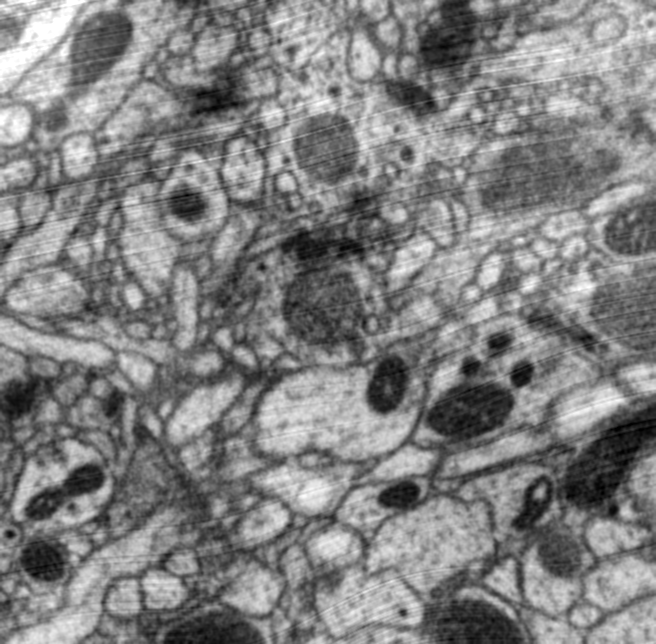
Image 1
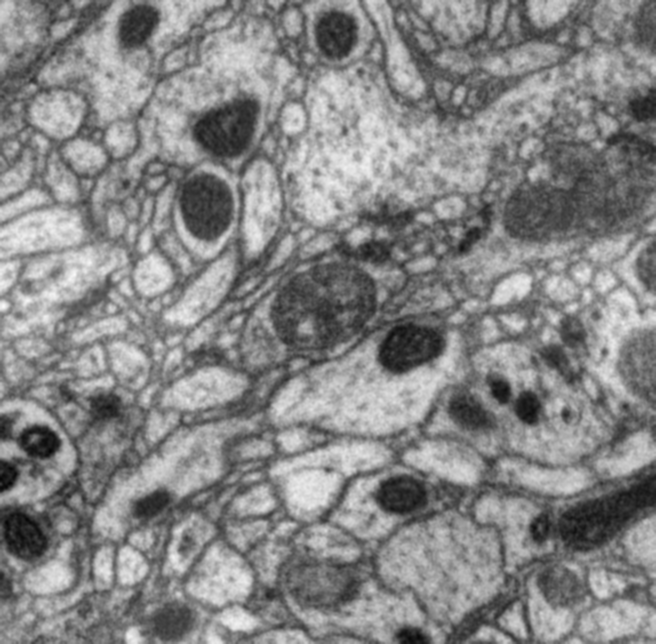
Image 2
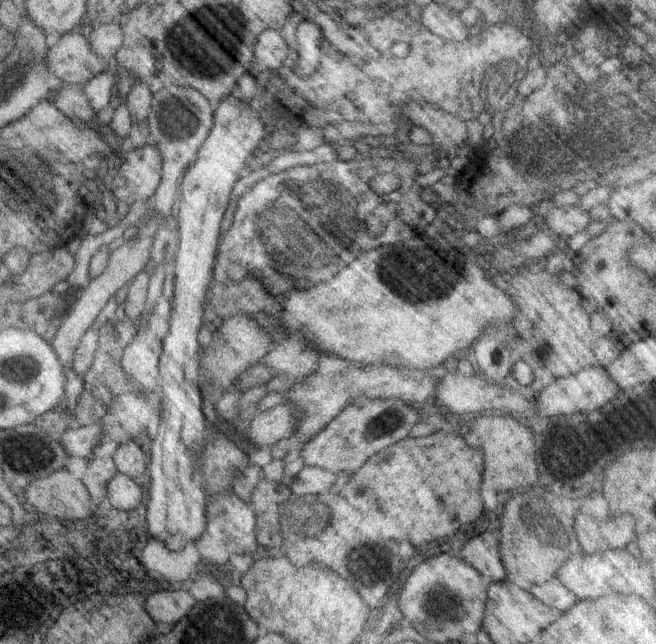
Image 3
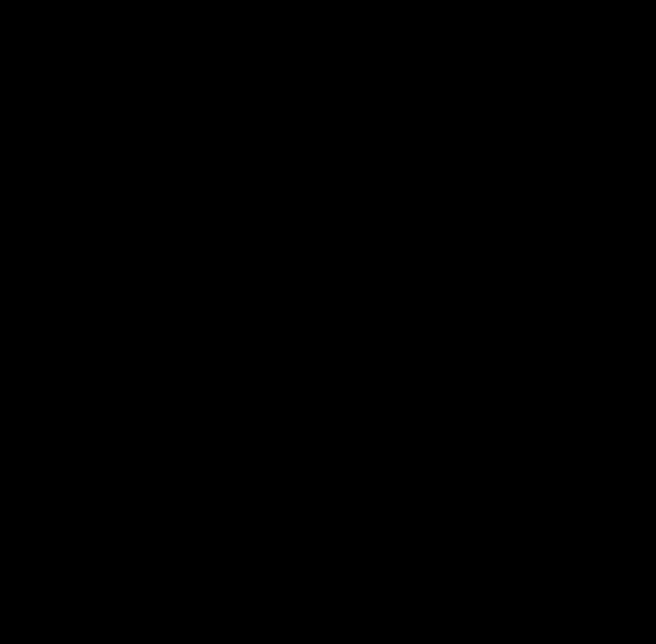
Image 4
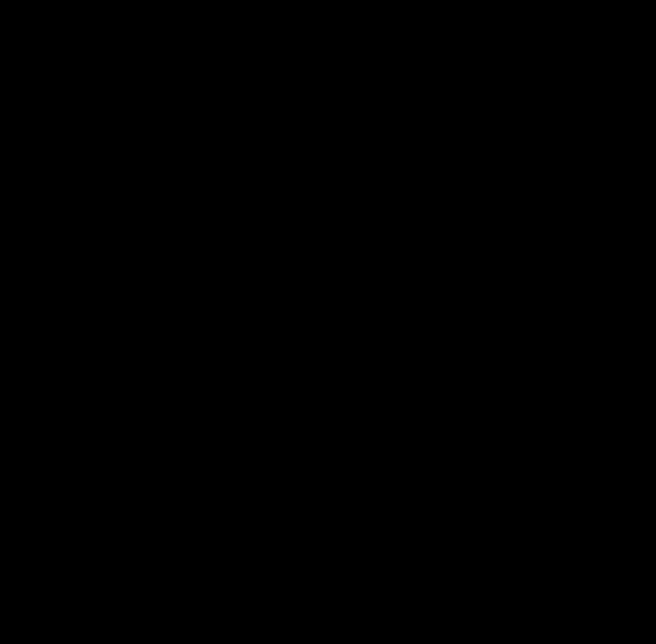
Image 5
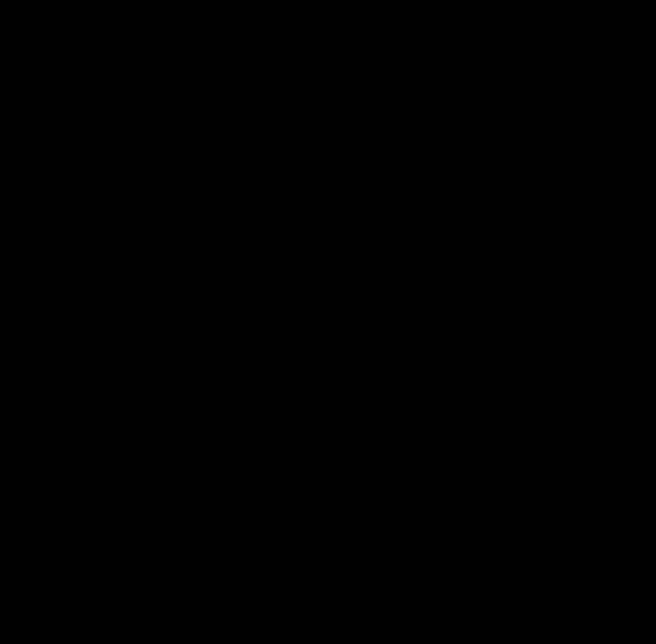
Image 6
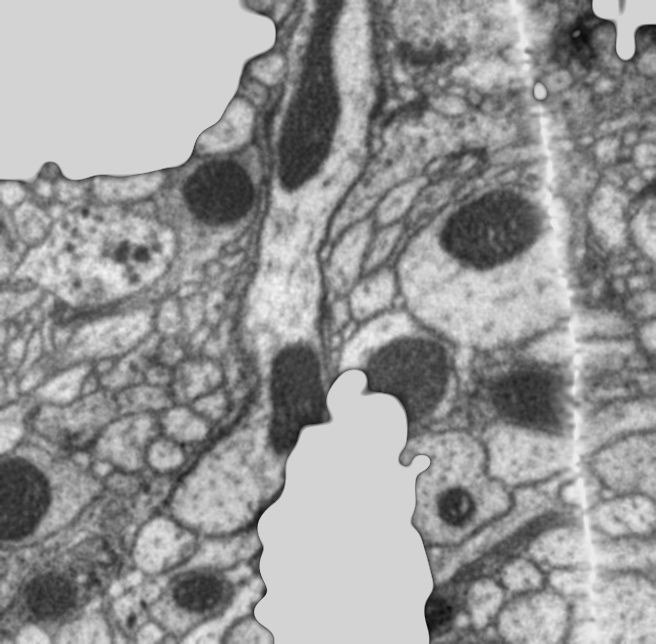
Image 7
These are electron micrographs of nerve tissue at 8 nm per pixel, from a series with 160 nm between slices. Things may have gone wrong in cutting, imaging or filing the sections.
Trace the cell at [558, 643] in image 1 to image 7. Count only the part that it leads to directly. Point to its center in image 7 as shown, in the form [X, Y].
[537, 621]

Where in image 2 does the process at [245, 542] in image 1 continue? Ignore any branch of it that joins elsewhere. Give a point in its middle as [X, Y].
[256, 501]

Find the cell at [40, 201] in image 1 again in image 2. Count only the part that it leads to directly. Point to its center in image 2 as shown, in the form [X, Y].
[64, 183]

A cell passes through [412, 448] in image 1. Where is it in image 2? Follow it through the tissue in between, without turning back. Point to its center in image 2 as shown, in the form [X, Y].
[455, 463]

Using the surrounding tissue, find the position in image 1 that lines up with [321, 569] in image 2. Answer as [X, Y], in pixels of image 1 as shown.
[334, 566]

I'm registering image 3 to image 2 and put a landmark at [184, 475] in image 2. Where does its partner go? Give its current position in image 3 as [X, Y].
[177, 407]

